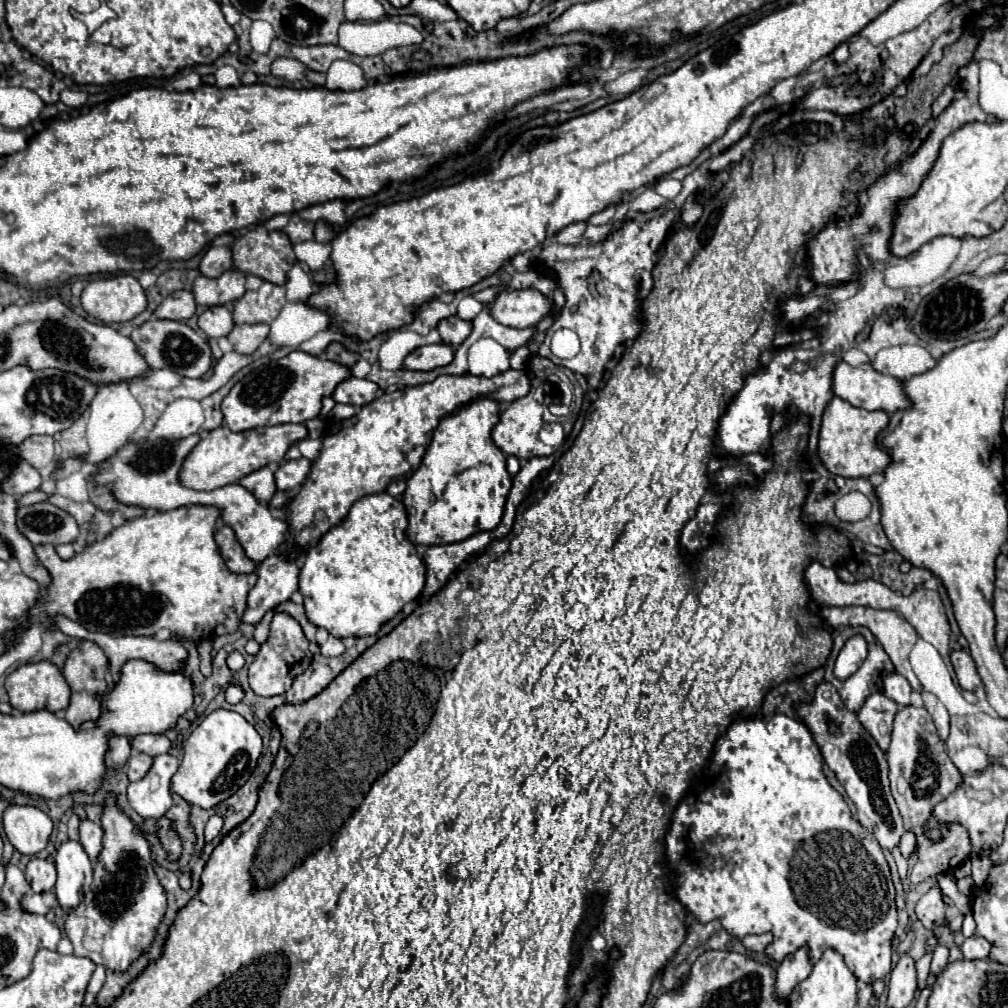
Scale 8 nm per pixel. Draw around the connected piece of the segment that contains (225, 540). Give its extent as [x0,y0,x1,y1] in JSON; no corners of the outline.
[214,524,256,574]

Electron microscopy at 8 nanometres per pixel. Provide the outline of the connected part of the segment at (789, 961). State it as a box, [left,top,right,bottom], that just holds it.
[776,950,812,1002]

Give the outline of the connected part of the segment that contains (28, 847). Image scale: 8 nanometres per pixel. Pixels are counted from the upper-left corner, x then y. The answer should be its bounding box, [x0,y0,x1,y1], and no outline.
[4,806,52,854]

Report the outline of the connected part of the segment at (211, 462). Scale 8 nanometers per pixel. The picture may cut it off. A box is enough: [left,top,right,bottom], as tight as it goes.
[180,424,308,490]

